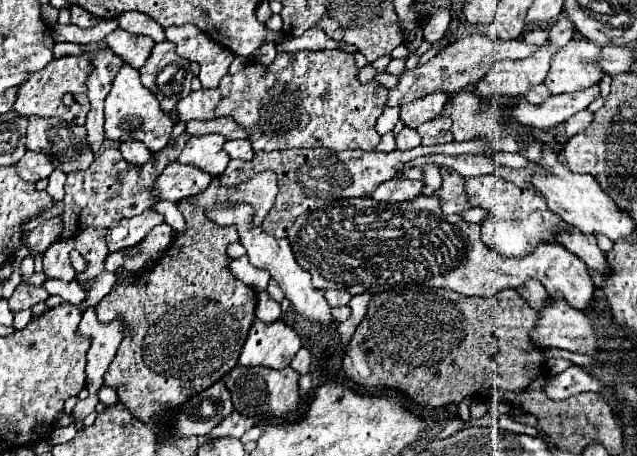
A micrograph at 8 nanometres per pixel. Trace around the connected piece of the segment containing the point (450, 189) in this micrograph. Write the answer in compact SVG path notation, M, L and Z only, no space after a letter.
M441 167L441 189L435 191L435 197L441 203L443 213L461 213L465 209L471 209L465 189L463 189L463 177L447 167Z

